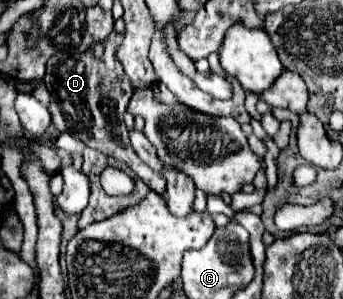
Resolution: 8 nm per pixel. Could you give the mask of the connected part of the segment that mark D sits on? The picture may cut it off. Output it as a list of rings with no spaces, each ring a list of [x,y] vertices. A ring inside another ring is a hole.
[[[118,19],[114,23],[114,31],[108,37],[108,41],[98,45],[96,49],[86,53],[76,53],[74,49],[60,51],[54,57],[50,57],[44,77],[44,85],[52,95],[52,103],[48,109],[52,115],[52,123],[56,125],[58,131],[72,133],[74,137],[86,141],[88,147],[94,147],[104,155],[122,159],[146,185],[150,185],[152,191],[164,195],[166,179],[156,175],[142,161],[138,161],[138,155],[130,145],[128,131],[124,125],[124,111],[134,89],[122,69],[122,63],[116,59],[116,49],[120,47],[122,37],[124,37],[124,23],[122,19]]]

